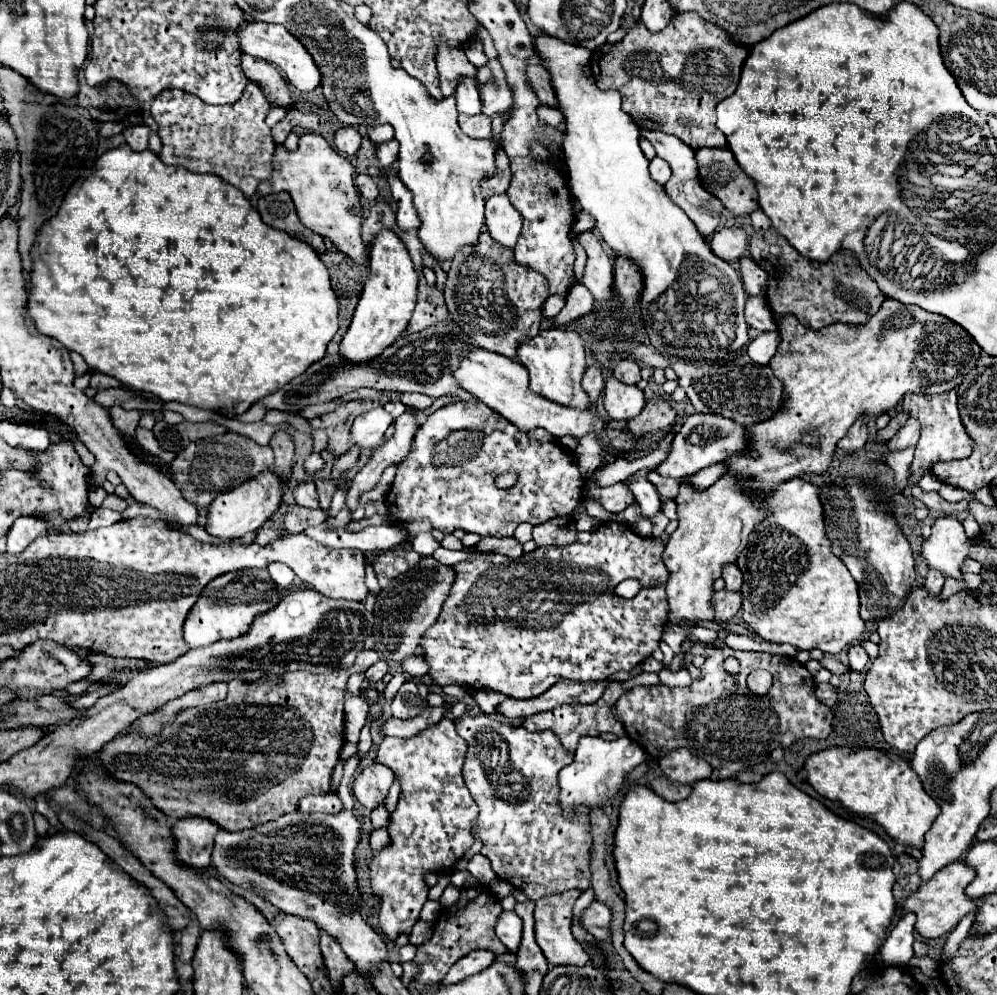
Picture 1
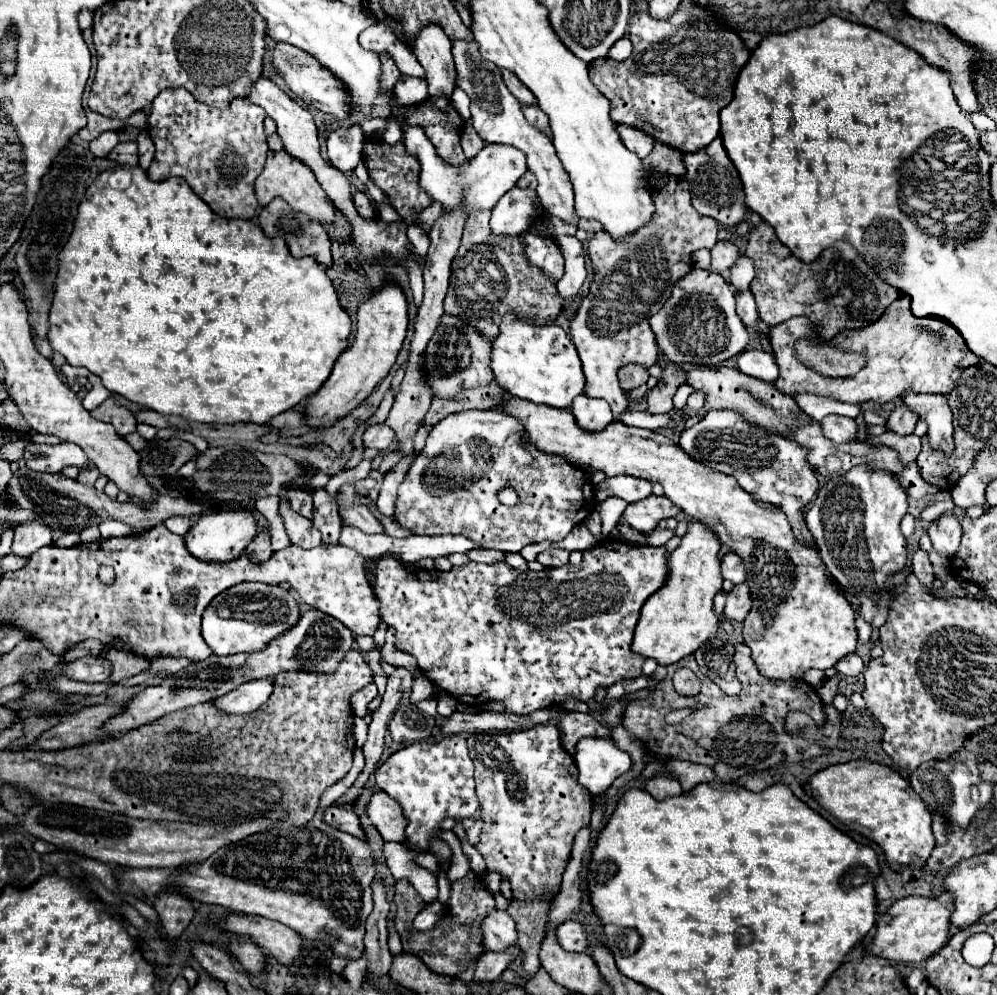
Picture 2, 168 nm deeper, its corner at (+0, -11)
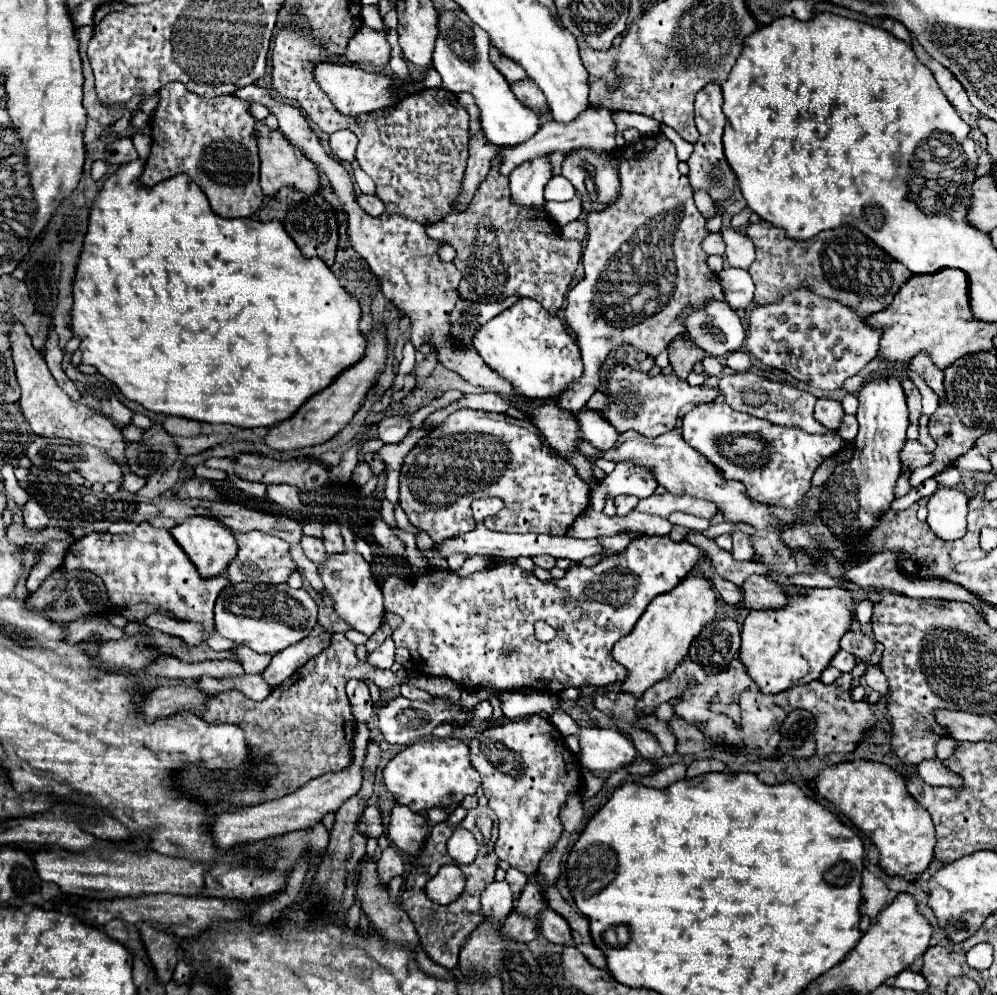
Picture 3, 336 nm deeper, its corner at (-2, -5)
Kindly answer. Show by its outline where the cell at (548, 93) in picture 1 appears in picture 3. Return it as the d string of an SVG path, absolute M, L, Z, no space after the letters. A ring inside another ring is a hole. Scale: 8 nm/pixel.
M490 49L490 57L492 57L492 63L496 65L496 69L500 73L504 73L504 77L510 83L516 83L516 81L524 81L526 79L524 69L520 69L520 65L516 65L514 61L508 61L508 57L504 57L502 53L496 53L496 49Z

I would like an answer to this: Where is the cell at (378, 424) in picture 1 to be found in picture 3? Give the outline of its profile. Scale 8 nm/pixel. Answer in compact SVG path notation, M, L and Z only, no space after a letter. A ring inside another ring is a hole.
M392 415L392 417L384 417L378 423L378 437L384 443L400 443L406 433L410 429L410 421L404 415Z

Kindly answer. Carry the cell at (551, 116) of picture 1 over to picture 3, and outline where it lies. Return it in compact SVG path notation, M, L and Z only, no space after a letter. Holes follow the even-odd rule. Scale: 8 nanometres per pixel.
M528 79L518 81L516 85L512 85L512 93L516 93L516 99L518 99L522 105L526 105L526 107L530 107L530 109L534 109L534 111L546 107L544 95L542 95L540 89L536 89L536 85L532 85L532 81L528 81Z

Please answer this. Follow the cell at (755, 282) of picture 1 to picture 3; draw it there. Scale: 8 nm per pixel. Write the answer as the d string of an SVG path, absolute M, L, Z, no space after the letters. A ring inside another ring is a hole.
M722 229L720 231L726 243L726 259L730 267L748 269L754 259L754 245L746 233L740 233L736 229Z

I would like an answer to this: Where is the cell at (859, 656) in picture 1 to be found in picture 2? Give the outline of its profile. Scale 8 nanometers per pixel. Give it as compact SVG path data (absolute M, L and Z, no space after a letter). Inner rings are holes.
M856 653L846 655L846 657L842 657L842 659L836 663L836 671L838 671L840 675L846 675L846 677L856 677L856 675L862 673L862 669L864 669L864 663L862 663L862 659L860 659Z

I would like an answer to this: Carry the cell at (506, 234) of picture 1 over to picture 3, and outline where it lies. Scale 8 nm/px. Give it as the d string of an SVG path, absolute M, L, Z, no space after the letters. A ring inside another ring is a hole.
M546 157L526 161L510 175L512 203L518 207L542 207L546 203L542 189L552 177L552 165Z

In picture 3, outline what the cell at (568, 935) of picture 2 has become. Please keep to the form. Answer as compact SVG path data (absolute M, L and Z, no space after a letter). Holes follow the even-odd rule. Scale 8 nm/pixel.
M544 909L544 913L540 913L542 917L542 925L540 925L540 933L558 945L572 945L572 929L568 925L568 921L558 915L552 909Z

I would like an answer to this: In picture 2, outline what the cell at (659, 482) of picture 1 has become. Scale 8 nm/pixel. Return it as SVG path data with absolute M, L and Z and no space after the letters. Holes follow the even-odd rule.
M650 495L638 503L630 503L624 511L624 519L640 533L650 533L662 519L676 517L680 513L680 507L670 503L666 497Z

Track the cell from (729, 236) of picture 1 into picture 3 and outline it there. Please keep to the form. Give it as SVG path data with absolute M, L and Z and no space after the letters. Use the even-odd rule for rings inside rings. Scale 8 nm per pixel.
M710 233L710 235L706 237L706 241L702 243L702 249L704 249L708 255L720 255L720 257L724 257L726 245L724 245L724 241L722 241L722 235L720 235L720 233Z

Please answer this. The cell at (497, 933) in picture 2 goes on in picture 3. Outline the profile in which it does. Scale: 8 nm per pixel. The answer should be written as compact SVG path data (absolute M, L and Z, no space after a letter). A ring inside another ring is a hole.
M494 881L482 893L482 915L484 921L504 921L514 909L514 895L506 881Z

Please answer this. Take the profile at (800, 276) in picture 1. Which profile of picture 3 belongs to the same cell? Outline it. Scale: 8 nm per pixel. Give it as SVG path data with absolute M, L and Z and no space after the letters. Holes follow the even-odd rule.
M768 221L750 223L746 235L756 247L756 259L748 269L756 285L756 305L778 303L786 293L806 287L820 297L840 301L842 305L854 309L860 317L868 317L886 309L906 277L912 275L904 269L904 265L892 261L892 257L888 257L878 245L848 225L822 231L804 243L788 239Z

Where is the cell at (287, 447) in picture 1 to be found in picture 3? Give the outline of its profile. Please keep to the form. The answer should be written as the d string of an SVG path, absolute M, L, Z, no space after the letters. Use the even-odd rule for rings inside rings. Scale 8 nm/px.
M302 535L300 539L300 547L304 549L304 555L314 561L316 565L320 565L320 561L324 561L324 545L322 545L322 539L318 537L310 537L310 535Z

